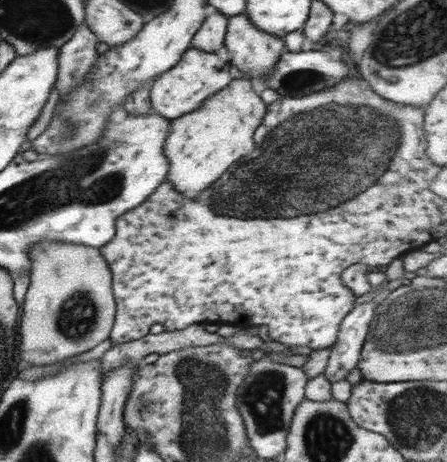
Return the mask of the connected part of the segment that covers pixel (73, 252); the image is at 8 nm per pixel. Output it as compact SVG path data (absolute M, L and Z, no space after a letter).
M39 242L36 243L33 249L28 251L30 257L30 284L28 286L27 294L25 295L22 313L21 324L18 328L18 335L21 337L21 343L19 347L21 350L20 357L23 361L23 365L51 365L60 360L64 360L75 355L79 355L89 349L93 349L95 345L99 345L102 341L110 337L112 325L114 324L114 315L116 314L116 303L114 299L112 289L112 271L108 266L107 260L100 252L100 248L94 248L91 246L77 245L67 242Z

